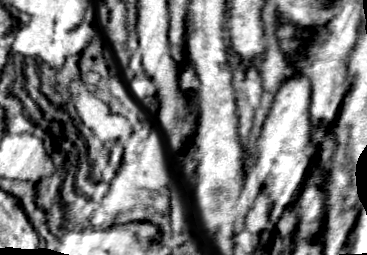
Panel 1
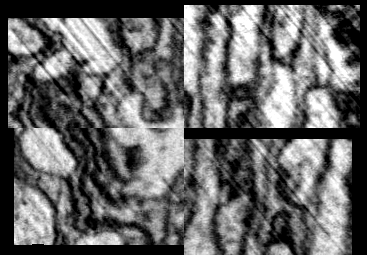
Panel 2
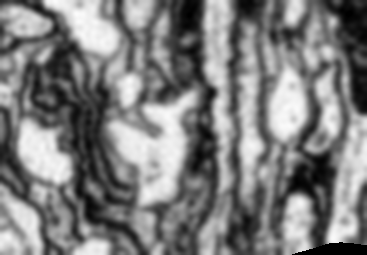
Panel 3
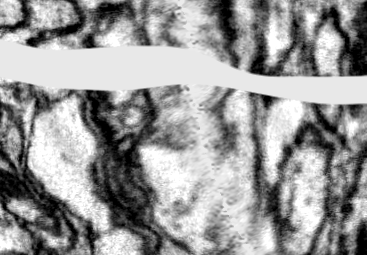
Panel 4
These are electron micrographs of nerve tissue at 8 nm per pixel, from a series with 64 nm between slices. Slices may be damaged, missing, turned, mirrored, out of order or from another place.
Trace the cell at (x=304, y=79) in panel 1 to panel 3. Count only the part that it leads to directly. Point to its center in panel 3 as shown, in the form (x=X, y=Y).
(x=331, y=122)

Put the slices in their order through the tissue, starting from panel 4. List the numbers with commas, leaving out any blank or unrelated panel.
4, 3, 2, 1

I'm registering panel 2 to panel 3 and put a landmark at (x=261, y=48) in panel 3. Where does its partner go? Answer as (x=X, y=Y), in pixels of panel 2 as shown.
(x=254, y=52)

